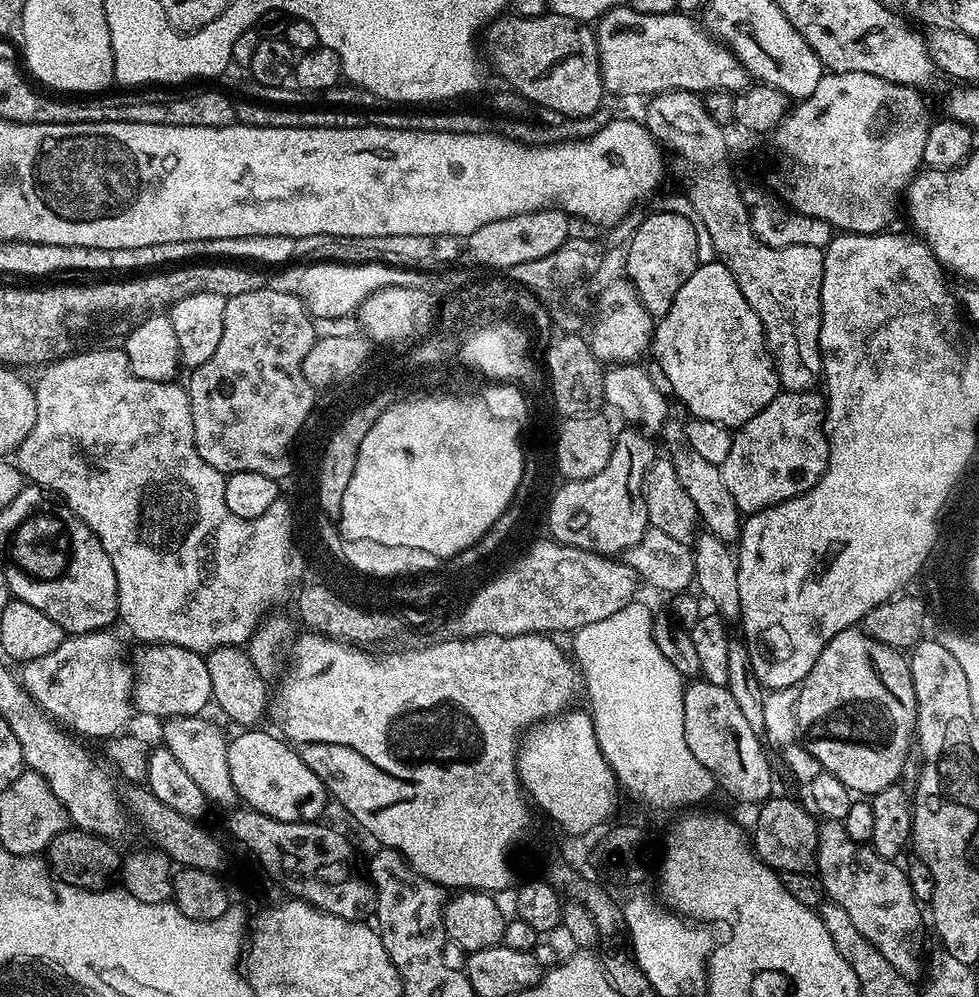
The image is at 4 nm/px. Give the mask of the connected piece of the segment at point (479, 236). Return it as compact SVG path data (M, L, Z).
M557 208L540 209L506 219L492 220L480 226L474 234L465 237L461 247L461 263L507 270L519 262L544 258L554 250L560 249L569 239L569 223L571 221L568 214Z

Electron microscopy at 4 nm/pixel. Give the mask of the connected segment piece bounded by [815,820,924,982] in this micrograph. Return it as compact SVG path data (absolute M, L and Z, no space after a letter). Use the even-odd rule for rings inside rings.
M824 820L819 825L816 834L815 867L818 869L820 882L824 885L827 899L833 904L842 906L842 910L850 914L850 919L853 920L854 926L858 926L862 938L869 940L890 962L890 965L894 966L906 979L915 981L916 975L919 977L922 972L920 951L924 948L924 920L920 917L921 905L910 890L905 869L901 865L899 868L889 857L877 854L867 843L852 840L839 820Z

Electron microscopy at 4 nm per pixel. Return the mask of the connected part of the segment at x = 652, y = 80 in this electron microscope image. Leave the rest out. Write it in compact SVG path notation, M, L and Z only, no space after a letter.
M627 6L611 8L595 21L596 45L600 55L600 73L605 93L616 96L644 96L651 98L657 92L731 92L736 94L750 84L749 72L732 53L728 45L717 40L699 19L679 11L666 14L642 14Z

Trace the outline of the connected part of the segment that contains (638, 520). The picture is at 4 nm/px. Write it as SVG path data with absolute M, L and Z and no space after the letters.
M636 426L625 427L625 432L615 437L610 462L585 480L561 483L547 503L546 518L551 539L559 544L585 548L609 558L623 554L648 531L650 525L644 501L644 475L658 458L652 445L653 437Z

